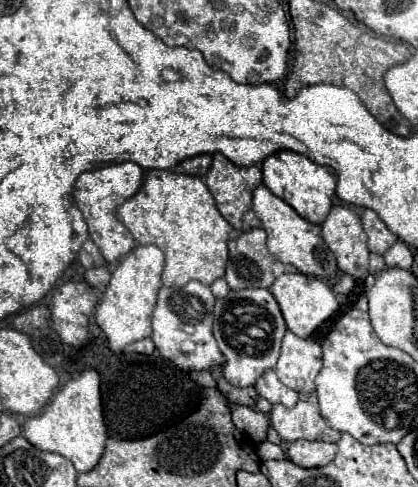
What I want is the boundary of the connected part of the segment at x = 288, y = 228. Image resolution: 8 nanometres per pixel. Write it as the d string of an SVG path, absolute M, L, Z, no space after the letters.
M258 185L252 191L252 211L262 221L262 227L268 233L268 249L278 261L294 265L300 273L308 277L324 279L336 275L338 271L336 259L328 249L328 245L324 243L324 239L320 237L320 225L302 219L286 201L276 197L266 185Z

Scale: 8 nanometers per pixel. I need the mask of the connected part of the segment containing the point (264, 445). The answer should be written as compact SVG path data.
M262 441L260 445L258 445L258 457L260 459L284 459L286 457L286 453L282 451L282 447L280 445L274 445L274 443L270 443L270 441Z

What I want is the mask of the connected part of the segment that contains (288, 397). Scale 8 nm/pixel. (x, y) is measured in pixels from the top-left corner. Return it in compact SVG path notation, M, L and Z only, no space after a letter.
M272 369L266 371L262 377L258 377L258 381L256 381L254 387L258 389L258 395L264 397L264 399L268 399L272 405L282 403L284 407L292 407L292 405L296 405L296 401L298 401L298 393L292 391L292 389L288 389L288 387L278 379L278 375L276 375Z

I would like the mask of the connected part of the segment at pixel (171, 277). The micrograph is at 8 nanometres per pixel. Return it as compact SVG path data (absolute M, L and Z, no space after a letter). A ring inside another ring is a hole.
M146 171L142 189L128 201L118 207L118 219L130 229L136 239L136 245L156 245L164 251L165 266L162 271L162 287L182 287L188 281L196 279L204 285L214 283L224 277L226 261L228 261L228 245L232 225L220 215L216 209L214 197L206 183L200 177L172 171Z

